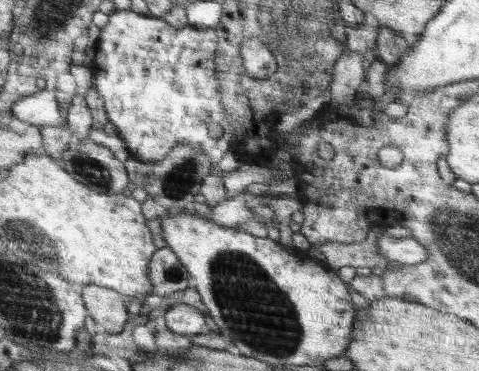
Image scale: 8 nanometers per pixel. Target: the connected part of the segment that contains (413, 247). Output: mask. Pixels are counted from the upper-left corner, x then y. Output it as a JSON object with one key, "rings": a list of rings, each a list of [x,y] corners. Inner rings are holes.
{"rings":[[[384,233],[378,237],[378,246],[390,262],[400,262],[404,266],[416,265],[428,259],[429,252],[412,236],[393,238]]]}

